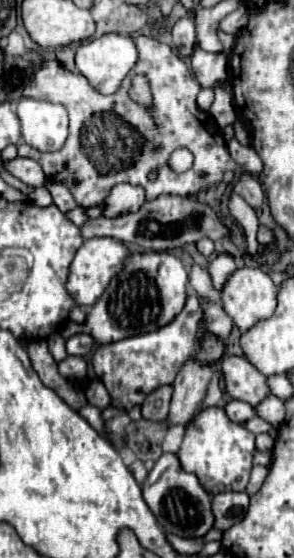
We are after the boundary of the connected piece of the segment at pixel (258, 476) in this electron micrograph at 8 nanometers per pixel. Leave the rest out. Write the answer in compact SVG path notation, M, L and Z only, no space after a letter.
M255 465L255 467L253 467L253 471L251 471L251 481L249 481L249 485L247 485L247 493L249 493L249 495L255 495L255 491L259 491L259 487L263 485L267 473L269 473L269 469L263 467L263 465Z

